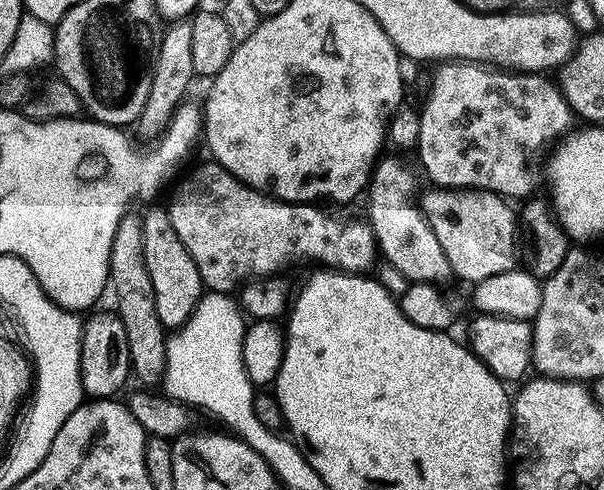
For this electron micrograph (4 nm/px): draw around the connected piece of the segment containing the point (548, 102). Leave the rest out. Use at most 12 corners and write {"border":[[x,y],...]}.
{"border":[[443,61],[418,112],[439,189],[534,196],[577,119],[543,73]]}

